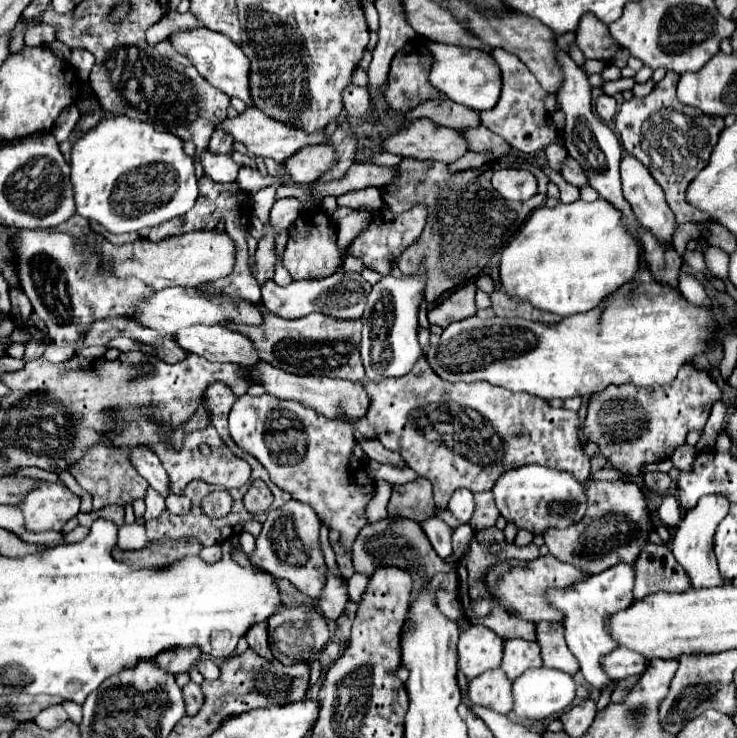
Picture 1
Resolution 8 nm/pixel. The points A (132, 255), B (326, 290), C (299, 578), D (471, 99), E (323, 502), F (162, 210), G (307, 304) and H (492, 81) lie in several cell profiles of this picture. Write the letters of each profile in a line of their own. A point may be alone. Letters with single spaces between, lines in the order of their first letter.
A
B G
C
D H
E
F

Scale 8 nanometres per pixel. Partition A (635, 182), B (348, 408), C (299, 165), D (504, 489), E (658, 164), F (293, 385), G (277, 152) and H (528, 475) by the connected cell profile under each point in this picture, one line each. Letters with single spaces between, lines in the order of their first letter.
A
B F
C
D H
E
G

